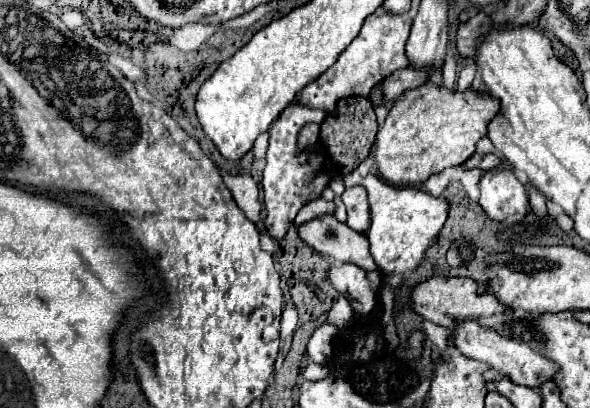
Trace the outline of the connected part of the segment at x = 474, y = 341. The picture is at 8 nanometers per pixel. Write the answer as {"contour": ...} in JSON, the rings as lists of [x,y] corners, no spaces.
{"contour":[[[472,322],[458,324],[458,328],[454,330],[454,334],[450,338],[464,356],[468,356],[472,360],[480,360],[484,364],[490,364],[490,366],[494,366],[494,370],[508,376],[512,382],[524,384],[524,386],[530,386],[530,388],[536,388],[536,390],[544,382],[552,380],[554,374],[560,370],[558,364],[554,364],[552,360],[548,360],[546,356],[542,356],[540,352],[536,352],[528,344],[508,340],[504,336],[496,336],[496,332],[488,332],[488,328],[480,328],[478,324],[472,324]]]}

